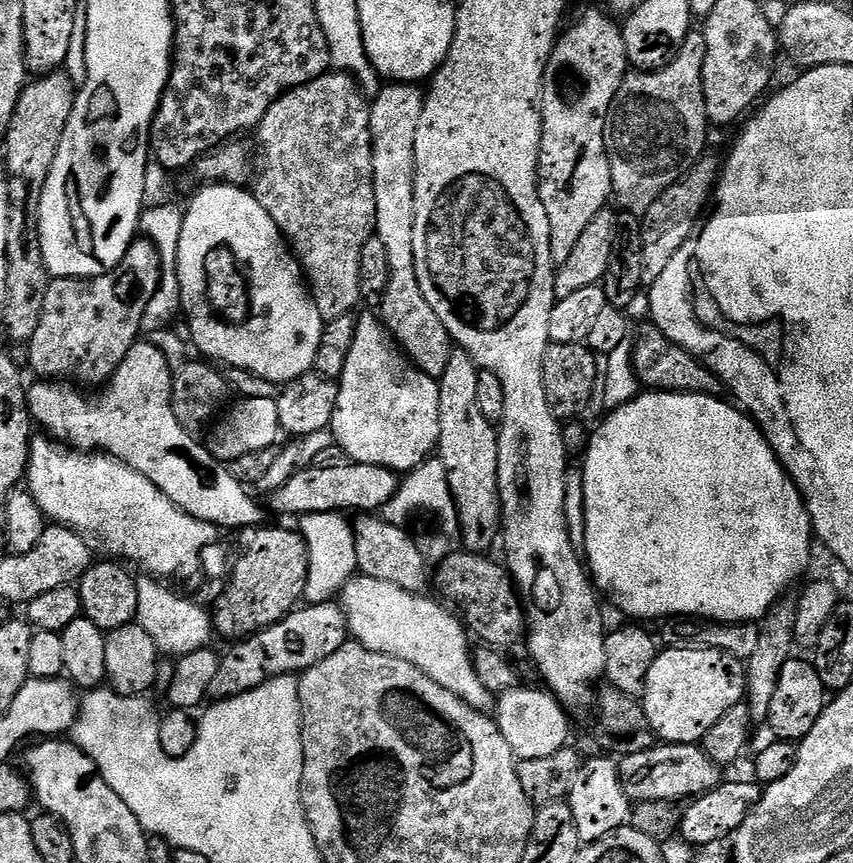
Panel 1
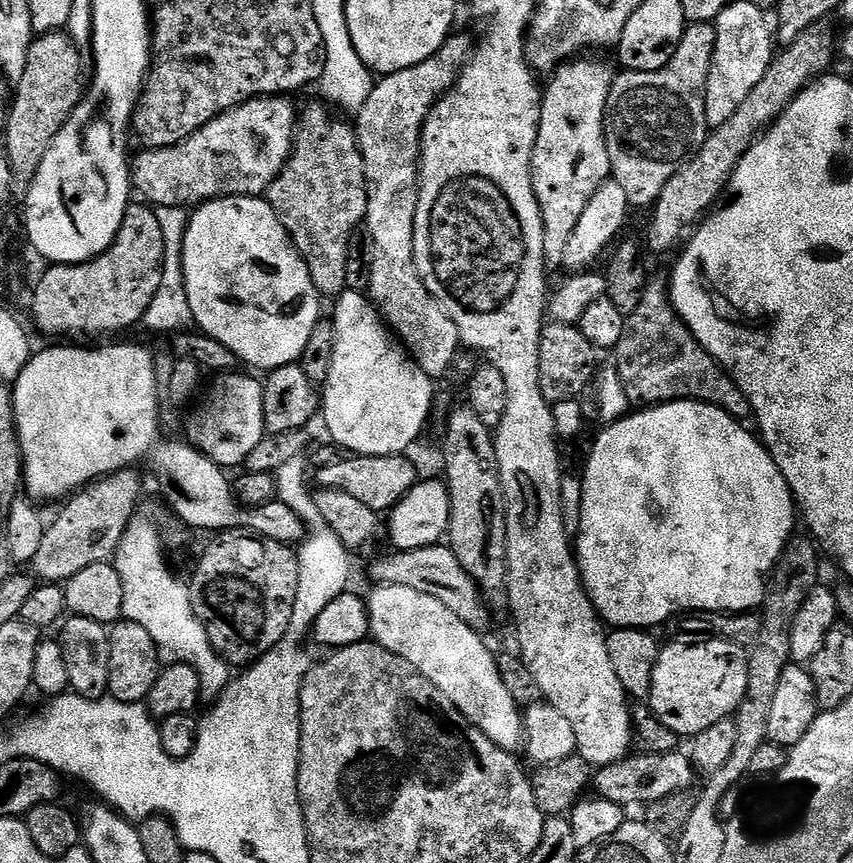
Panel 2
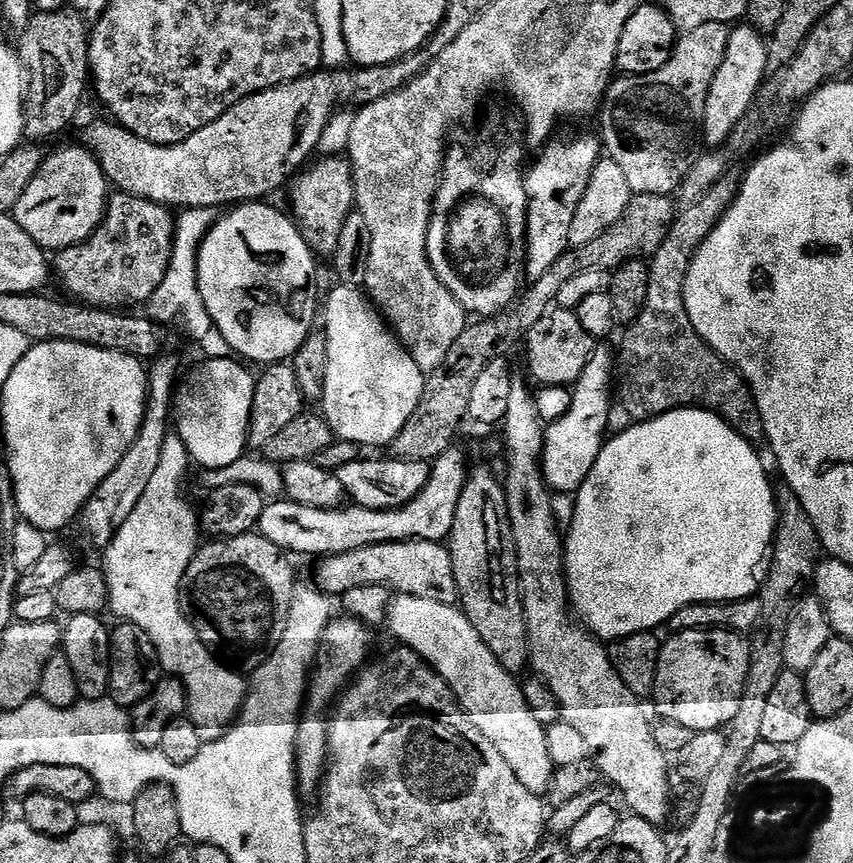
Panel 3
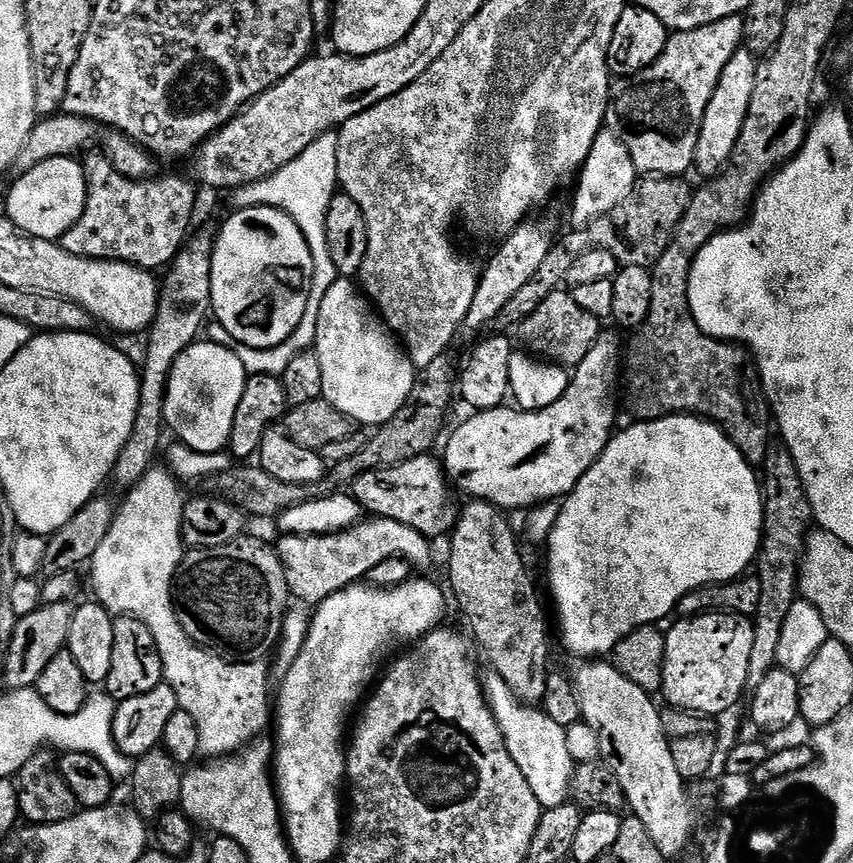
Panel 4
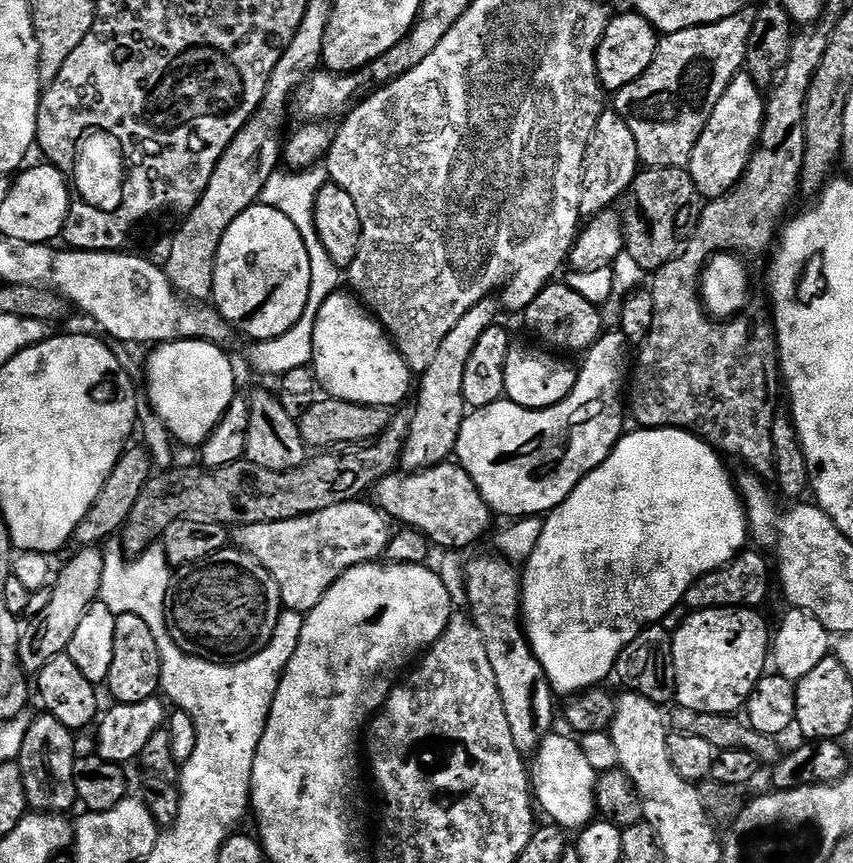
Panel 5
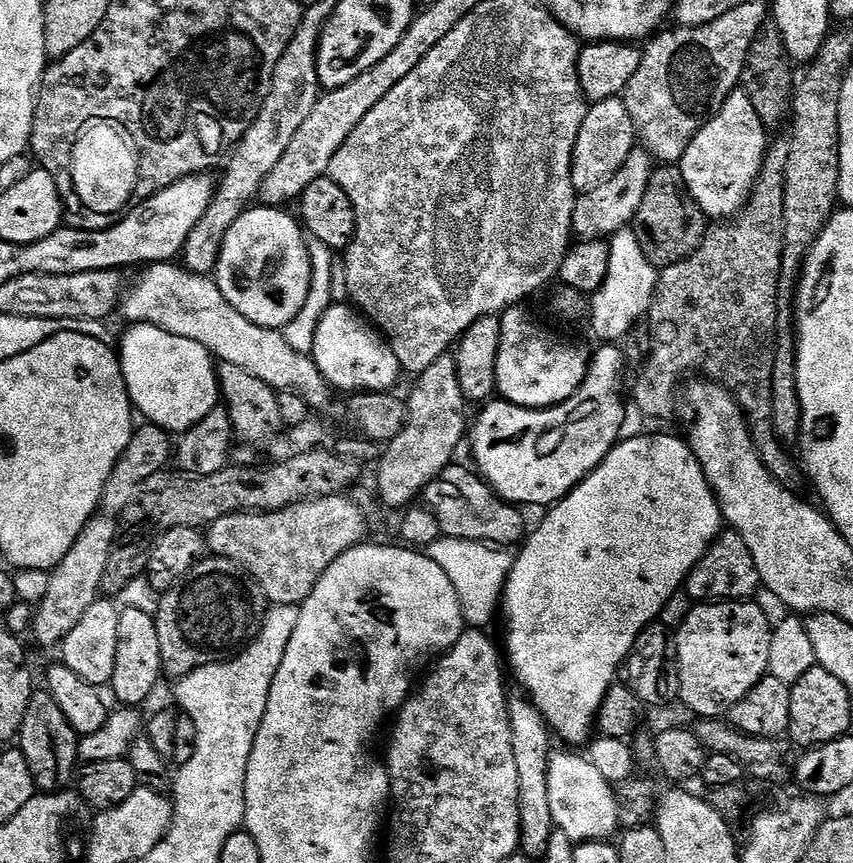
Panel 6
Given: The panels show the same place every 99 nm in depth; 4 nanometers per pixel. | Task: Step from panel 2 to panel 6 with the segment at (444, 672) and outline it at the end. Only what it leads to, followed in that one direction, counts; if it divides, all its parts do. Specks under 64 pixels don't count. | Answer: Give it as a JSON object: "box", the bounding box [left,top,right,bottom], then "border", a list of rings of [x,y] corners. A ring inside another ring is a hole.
{"box":[548,751,621,842],"border":[[[557,751],[548,763],[548,789],[550,790],[550,814],[554,814],[554,822],[558,831],[566,834],[574,842],[586,840],[608,840],[615,834],[616,828],[621,827],[620,815],[618,814],[618,802],[616,801],[616,789],[602,773],[598,766],[594,766],[587,755],[575,756],[575,751]]]}

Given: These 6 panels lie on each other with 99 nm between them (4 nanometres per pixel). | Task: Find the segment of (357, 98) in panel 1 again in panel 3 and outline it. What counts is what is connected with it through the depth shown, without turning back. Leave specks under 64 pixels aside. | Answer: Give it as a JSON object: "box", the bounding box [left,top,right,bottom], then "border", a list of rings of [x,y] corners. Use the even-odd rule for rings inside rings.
{"box":[290,156,356,257],"border":[[[340,156],[317,159],[315,163],[305,167],[291,181],[291,188],[292,209],[290,212],[299,227],[300,233],[304,235],[304,241],[310,245],[313,252],[321,257],[335,257],[342,222],[346,222],[346,218],[356,208],[352,165],[348,163],[347,159]]]}

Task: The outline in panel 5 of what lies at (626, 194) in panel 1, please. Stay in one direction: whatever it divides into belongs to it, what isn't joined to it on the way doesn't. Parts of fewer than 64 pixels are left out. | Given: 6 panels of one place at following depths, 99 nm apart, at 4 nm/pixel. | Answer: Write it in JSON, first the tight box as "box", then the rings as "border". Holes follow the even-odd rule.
{"box":[614,10,755,169],"border":[[[745,10],[730,18],[722,18],[722,22],[667,33],[654,54],[654,62],[650,62],[642,78],[615,93],[614,110],[624,119],[626,126],[630,126],[630,134],[634,134],[634,142],[638,142],[640,163],[644,168],[687,169],[690,154],[702,130],[706,130],[706,122],[710,122],[710,114],[714,114],[718,98],[726,94],[726,86],[730,86],[732,79],[745,67],[755,17],[755,11]]]}

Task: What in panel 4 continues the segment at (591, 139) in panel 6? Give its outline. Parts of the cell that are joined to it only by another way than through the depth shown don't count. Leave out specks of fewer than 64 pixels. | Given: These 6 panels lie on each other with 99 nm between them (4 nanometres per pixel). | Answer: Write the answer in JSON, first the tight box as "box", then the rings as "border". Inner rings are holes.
{"box":[572,130,638,226],"border":[[[601,130],[598,138],[594,138],[594,146],[590,146],[590,154],[586,158],[586,162],[580,167],[579,180],[580,185],[576,188],[576,197],[572,200],[573,225],[591,226],[598,218],[610,214],[610,210],[614,210],[614,206],[618,206],[622,202],[626,202],[626,198],[630,198],[630,194],[635,190],[638,183],[638,173],[630,158],[630,152],[626,150],[623,142],[613,132]]]}

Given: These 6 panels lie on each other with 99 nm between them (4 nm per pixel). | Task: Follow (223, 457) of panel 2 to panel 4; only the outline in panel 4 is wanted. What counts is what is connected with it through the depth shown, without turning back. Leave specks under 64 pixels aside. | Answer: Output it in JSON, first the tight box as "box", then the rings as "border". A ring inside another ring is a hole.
{"box":[164,338,249,454],"border":[[[207,338],[190,345],[174,362],[168,379],[168,393],[164,403],[164,422],[179,443],[190,446],[190,450],[198,450],[202,454],[220,454],[228,443],[234,440],[232,431],[237,424],[236,415],[242,402],[242,394],[246,390],[249,374],[243,368],[241,359],[235,354],[234,347],[224,344],[211,344]]]}

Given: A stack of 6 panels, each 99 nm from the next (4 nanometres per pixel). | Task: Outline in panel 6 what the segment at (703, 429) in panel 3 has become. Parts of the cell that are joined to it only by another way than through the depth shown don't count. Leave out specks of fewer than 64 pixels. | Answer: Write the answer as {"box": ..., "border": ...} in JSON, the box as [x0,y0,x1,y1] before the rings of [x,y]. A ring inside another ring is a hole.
{"box":[502,434,722,746],"border":[[[643,434],[632,439],[621,439],[619,443],[617,443],[616,447],[612,449],[611,454],[608,455],[604,461],[602,461],[599,468],[597,468],[595,472],[591,472],[589,476],[587,476],[587,478],[584,479],[577,488],[573,488],[563,500],[559,500],[557,504],[551,505],[551,507],[547,509],[547,512],[548,517],[546,517],[545,520],[537,526],[536,533],[534,533],[533,536],[531,533],[531,535],[529,535],[527,539],[523,541],[522,547],[519,549],[521,552],[520,554],[518,552],[518,555],[515,557],[512,566],[512,572],[509,574],[508,579],[504,584],[502,597],[502,618],[504,614],[504,644],[506,647],[508,647],[508,656],[506,652],[506,664],[510,669],[510,672],[510,667],[512,667],[512,672],[514,675],[516,675],[517,682],[525,688],[523,691],[530,697],[532,704],[544,715],[544,720],[548,723],[549,729],[551,729],[551,731],[555,733],[559,739],[561,736],[561,738],[568,743],[565,745],[576,746],[572,744],[581,744],[581,746],[584,746],[593,739],[596,716],[600,712],[600,707],[606,698],[606,694],[611,690],[614,681],[617,679],[618,673],[621,671],[624,661],[628,659],[628,655],[634,646],[634,642],[640,635],[644,633],[645,628],[647,628],[649,624],[653,623],[653,621],[659,617],[660,611],[666,606],[666,602],[670,602],[672,595],[674,595],[675,592],[681,591],[681,589],[685,587],[688,576],[694,570],[694,566],[701,560],[701,558],[703,558],[703,556],[705,556],[706,553],[708,553],[708,547],[713,544],[713,542],[716,541],[717,536],[720,535],[722,531],[720,501],[717,500],[716,493],[712,491],[711,485],[708,484],[708,478],[702,470],[702,466],[698,462],[698,458],[694,453],[692,453],[691,447],[689,447],[685,441],[683,444],[683,442],[680,441],[676,436],[650,436],[650,434]]]}

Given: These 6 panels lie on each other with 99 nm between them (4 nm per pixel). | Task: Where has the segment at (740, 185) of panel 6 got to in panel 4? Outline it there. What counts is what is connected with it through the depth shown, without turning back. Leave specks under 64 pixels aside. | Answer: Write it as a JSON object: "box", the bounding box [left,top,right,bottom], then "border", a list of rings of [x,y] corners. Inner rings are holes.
{"box":[694,50,758,178],"border":[[[747,50],[736,52],[734,58],[730,58],[714,90],[714,98],[710,98],[710,106],[706,106],[702,130],[698,134],[698,150],[694,165],[695,171],[700,171],[704,178],[711,178],[720,173],[734,154],[734,146],[738,146],[738,138],[742,134],[742,126],[746,122],[750,102],[754,98],[757,67],[758,60],[753,53]]]}

